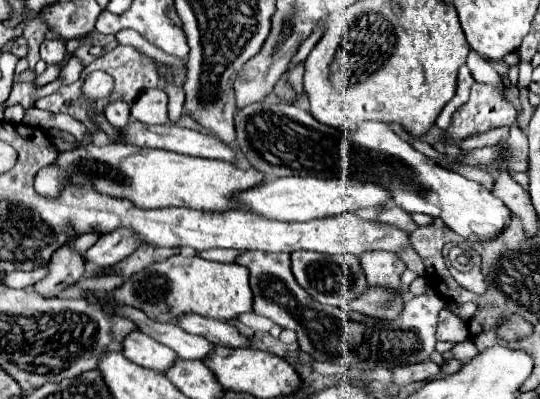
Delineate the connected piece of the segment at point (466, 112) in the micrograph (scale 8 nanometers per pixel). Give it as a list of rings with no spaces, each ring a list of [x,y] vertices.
[[[475,82],[471,88],[471,100],[453,112],[451,124],[443,134],[453,142],[461,142],[491,128],[511,126],[515,120],[517,110],[505,98],[503,88]]]

